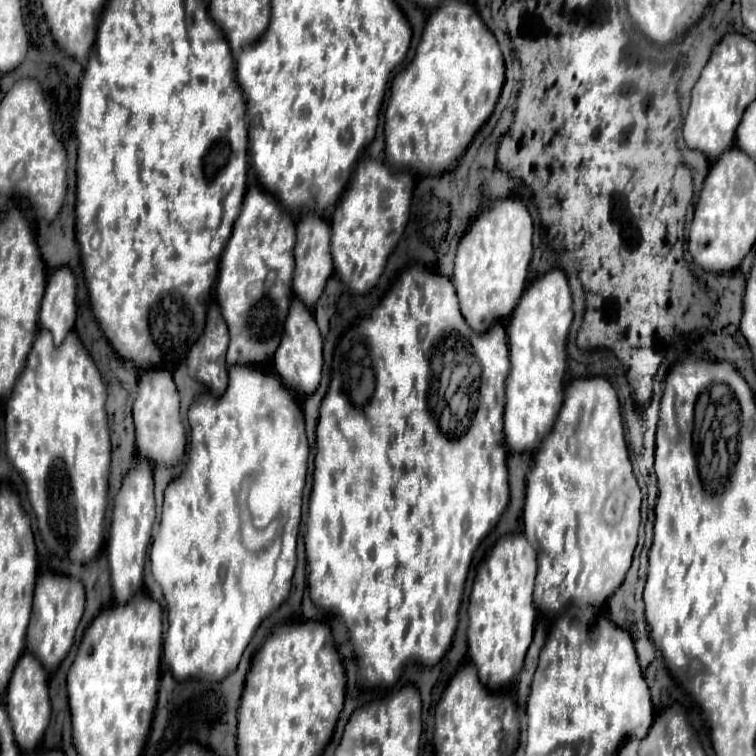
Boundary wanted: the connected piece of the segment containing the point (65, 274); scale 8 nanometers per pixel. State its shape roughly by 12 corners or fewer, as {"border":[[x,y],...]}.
{"border":[[49,272],[41,330],[59,346],[75,324],[75,278]]}

